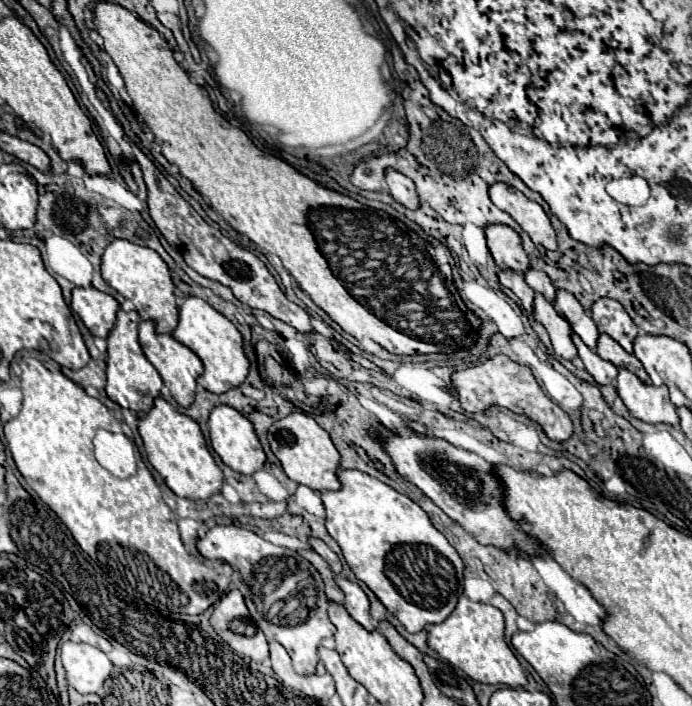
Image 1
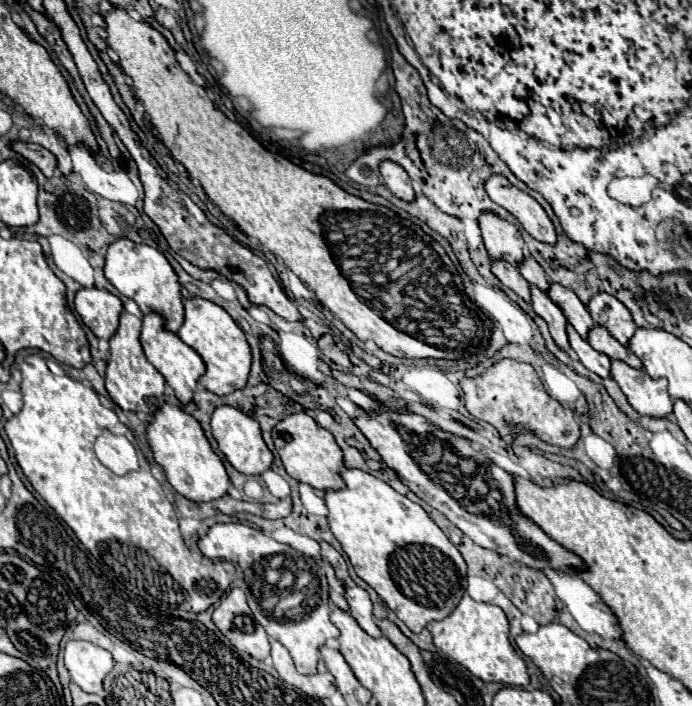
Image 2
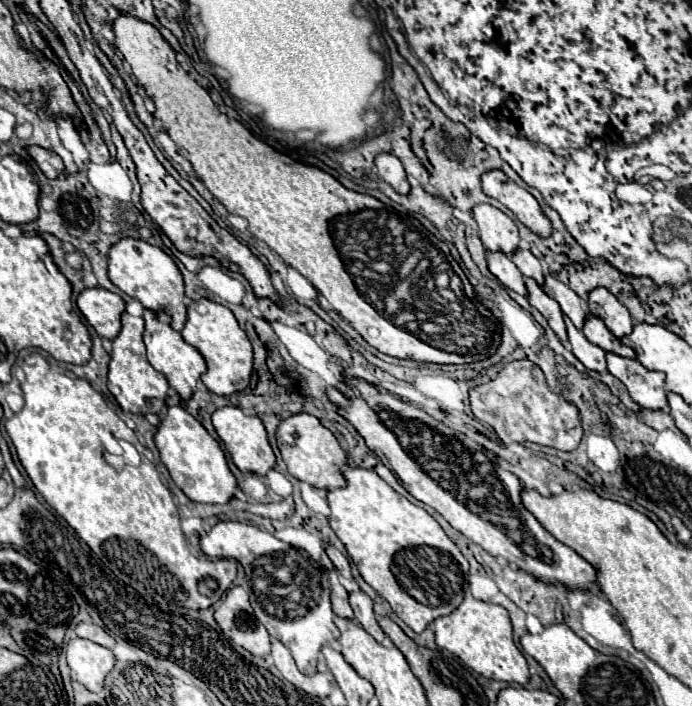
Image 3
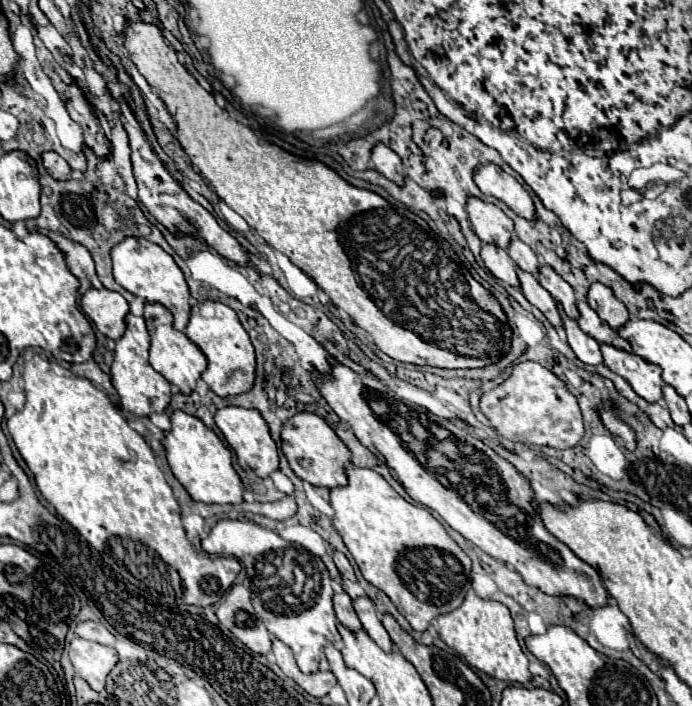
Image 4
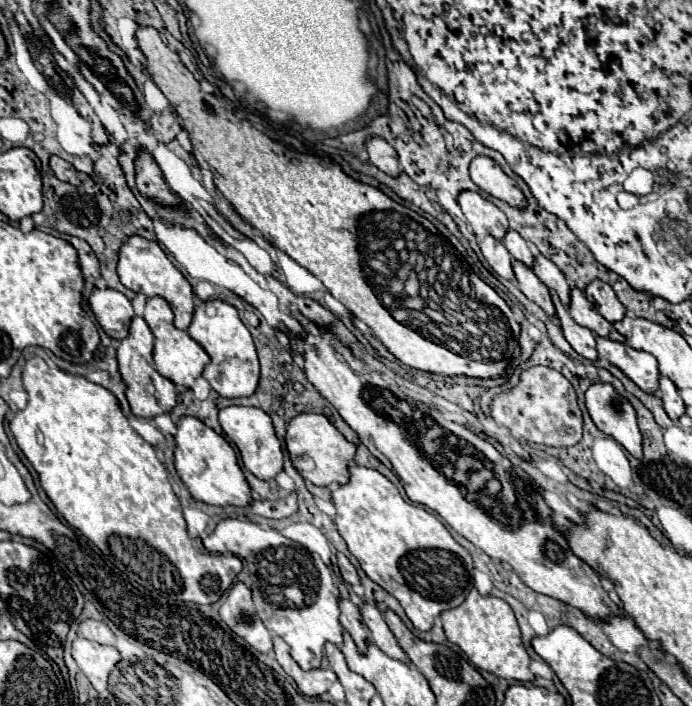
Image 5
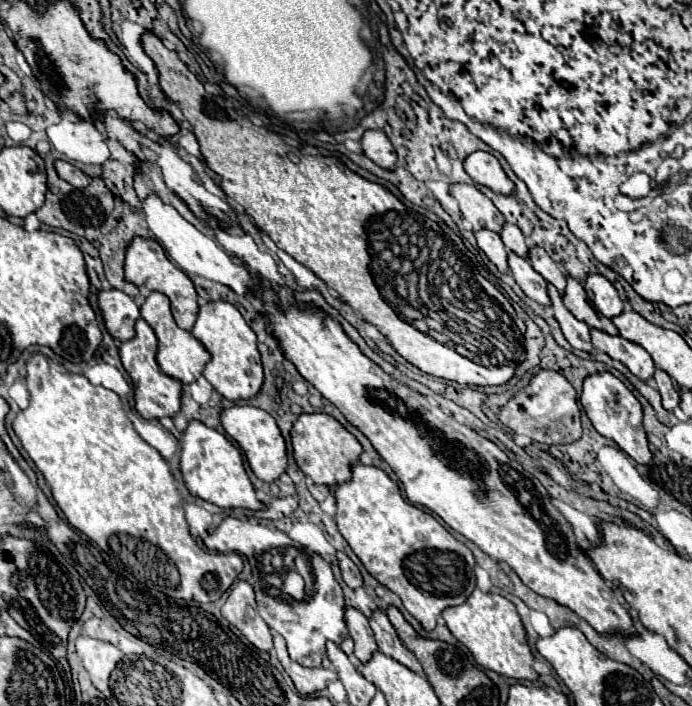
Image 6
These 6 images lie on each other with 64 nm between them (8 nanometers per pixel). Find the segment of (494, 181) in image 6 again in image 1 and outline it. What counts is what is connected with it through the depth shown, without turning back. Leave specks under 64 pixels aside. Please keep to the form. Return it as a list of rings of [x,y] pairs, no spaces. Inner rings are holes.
[[[502,182],[492,184],[488,194],[500,210],[508,212],[520,224],[520,228],[530,234],[534,244],[540,244],[548,250],[556,250],[556,232],[538,202],[526,198],[520,190]]]

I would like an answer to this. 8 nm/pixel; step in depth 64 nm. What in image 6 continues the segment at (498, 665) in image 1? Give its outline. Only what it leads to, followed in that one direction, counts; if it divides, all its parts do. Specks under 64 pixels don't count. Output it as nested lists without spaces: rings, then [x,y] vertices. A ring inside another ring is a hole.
[[[476,588],[464,604],[446,608],[442,616],[450,632],[470,648],[474,660],[482,668],[516,680],[538,680],[538,672],[532,668],[534,656],[526,640],[526,628],[516,612],[516,606],[508,598],[500,594],[486,594]]]

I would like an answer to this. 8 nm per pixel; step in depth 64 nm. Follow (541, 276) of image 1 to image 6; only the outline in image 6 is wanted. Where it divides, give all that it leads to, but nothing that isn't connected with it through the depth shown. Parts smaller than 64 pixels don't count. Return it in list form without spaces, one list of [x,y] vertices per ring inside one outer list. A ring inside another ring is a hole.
[[[504,224],[502,232],[500,232],[504,244],[508,250],[514,250],[518,256],[528,256],[528,246],[526,246],[526,238],[522,234],[522,230],[516,224]]]

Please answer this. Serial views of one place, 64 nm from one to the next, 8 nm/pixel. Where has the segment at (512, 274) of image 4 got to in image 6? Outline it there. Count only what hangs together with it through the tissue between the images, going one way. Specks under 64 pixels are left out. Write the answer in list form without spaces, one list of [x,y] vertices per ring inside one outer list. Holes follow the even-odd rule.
[[[482,230],[476,232],[476,240],[480,250],[498,266],[500,272],[508,272],[508,264],[506,264],[506,246],[502,244],[502,238],[498,232],[490,232],[490,230]]]

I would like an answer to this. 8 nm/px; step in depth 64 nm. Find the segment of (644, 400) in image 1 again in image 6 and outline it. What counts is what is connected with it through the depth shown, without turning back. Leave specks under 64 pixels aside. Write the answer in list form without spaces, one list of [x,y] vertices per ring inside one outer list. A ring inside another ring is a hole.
[[[590,328],[590,336],[592,336],[594,348],[606,352],[614,360],[624,362],[632,374],[636,374],[642,380],[652,378],[654,360],[640,344],[634,344],[630,340],[622,340],[622,336],[610,336],[606,332],[598,332],[596,328]]]

